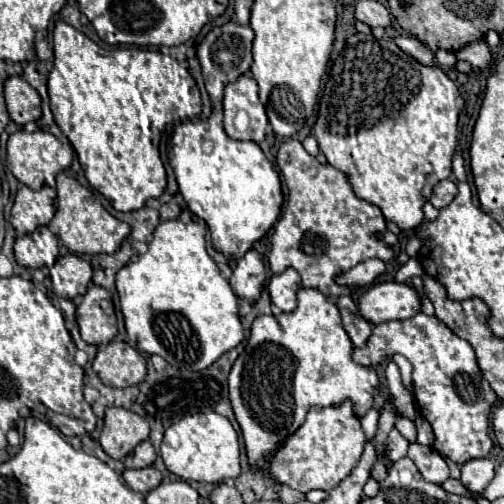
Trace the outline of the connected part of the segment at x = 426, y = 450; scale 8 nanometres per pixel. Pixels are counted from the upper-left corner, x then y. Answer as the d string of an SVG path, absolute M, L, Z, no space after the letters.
M419 442L409 444L409 458L415 462L423 478L435 484L443 484L449 478L449 466L443 456L433 446L423 446Z

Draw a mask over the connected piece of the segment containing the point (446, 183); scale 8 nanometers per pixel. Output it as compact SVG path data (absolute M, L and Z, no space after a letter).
M443 180L443 182L439 182L439 184L433 188L433 196L429 198L429 202L431 202L437 210L441 210L441 208L445 208L447 204L451 204L455 196L457 196L457 184L455 184L453 180Z

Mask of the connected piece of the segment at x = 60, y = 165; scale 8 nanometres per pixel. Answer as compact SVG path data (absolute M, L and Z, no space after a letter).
M19 130L15 134L9 136L7 142L7 166L13 172L13 176L29 186L31 190L39 190L43 186L51 186L55 188L55 176L63 170L67 170L73 162L73 148L69 144L63 144L61 140L57 140L51 132L45 130L37 130L37 132L25 132Z

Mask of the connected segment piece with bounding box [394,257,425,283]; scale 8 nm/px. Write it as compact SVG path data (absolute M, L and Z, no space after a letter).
M412 257L409 259L409 261L402 265L395 277L394 277L394 281L396 282L407 282L410 280L410 278L414 277L414 276L423 276L425 274L421 263L419 262L419 259L417 257Z

